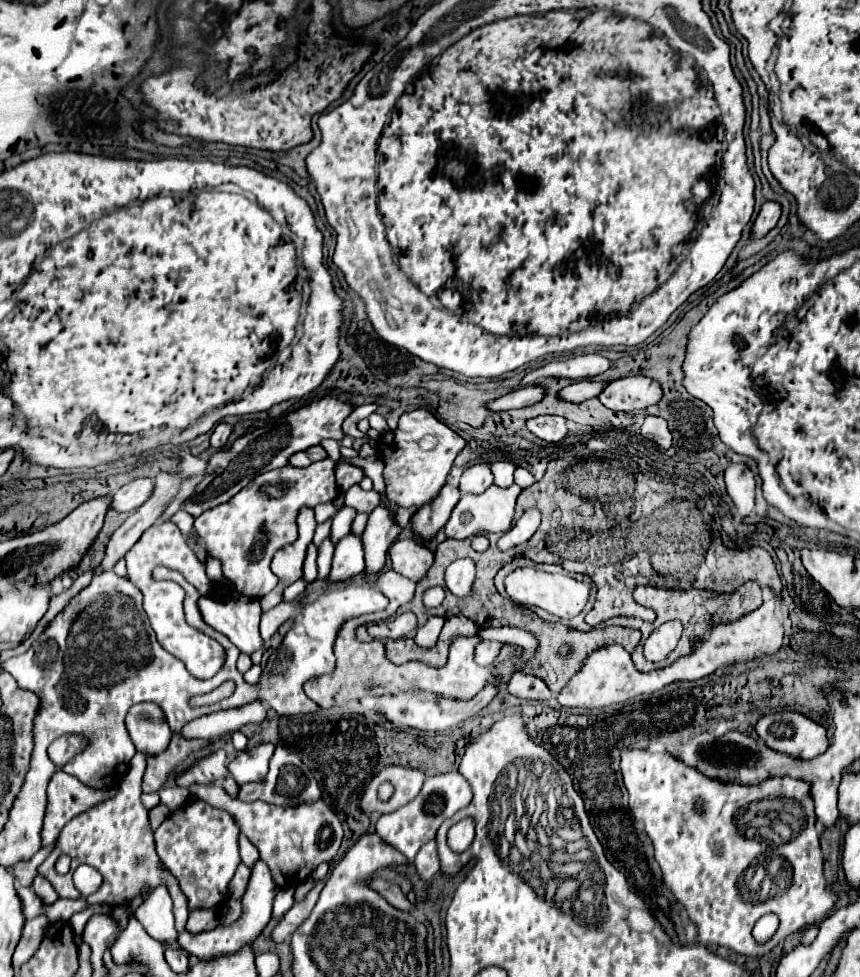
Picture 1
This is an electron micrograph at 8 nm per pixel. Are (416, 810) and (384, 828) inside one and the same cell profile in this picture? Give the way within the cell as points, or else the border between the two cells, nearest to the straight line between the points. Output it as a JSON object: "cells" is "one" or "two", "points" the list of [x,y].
{"cells":"one","points":[[399,813]]}

